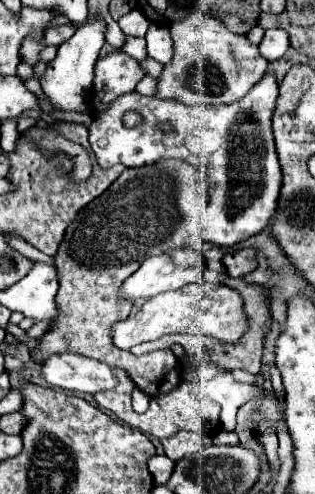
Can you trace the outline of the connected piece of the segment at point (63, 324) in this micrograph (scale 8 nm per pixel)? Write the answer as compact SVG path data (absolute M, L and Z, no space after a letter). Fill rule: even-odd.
M163 161L151 167L139 167L139 169L125 169L113 185L99 195L99 199L91 201L85 209L79 211L75 221L67 227L65 237L59 245L59 251L55 255L55 267L57 267L57 281L59 291L55 297L57 303L57 317L51 321L49 331L37 341L35 349L31 351L31 359L43 361L51 353L59 351L81 351L81 355L93 357L97 361L103 361L111 367L121 367L131 381L149 397L161 397L173 391L181 381L181 361L173 355L171 349L165 351L153 351L147 355L133 355L131 351L123 351L113 345L111 339L111 327L123 319L129 317L133 303L123 303L117 297L119 283L127 279L147 255L161 255L169 249L177 249L183 243L199 243L201 241L201 225L199 215L201 207L207 203L207 193L203 191L203 179L201 173L183 161Z

